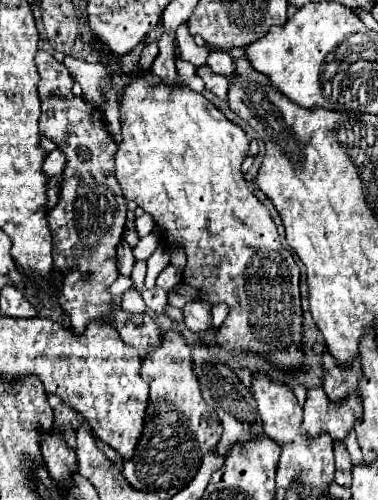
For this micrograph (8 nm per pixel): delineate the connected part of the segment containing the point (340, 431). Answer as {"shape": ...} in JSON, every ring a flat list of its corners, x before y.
{"shape":[[311,387,307,391,303,405,303,429,311,437,325,431,335,441,345,441,357,417,361,417,361,399,357,393,335,403,327,399,323,387]]}

